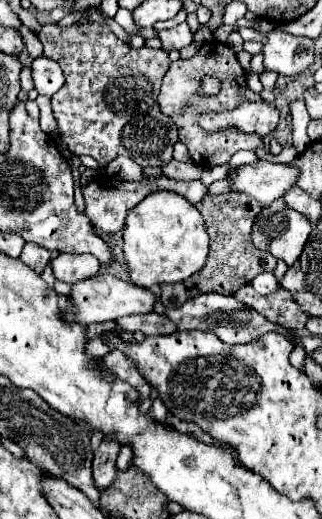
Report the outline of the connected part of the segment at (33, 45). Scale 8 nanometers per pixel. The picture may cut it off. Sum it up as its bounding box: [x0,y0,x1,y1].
[19,25,43,58]

